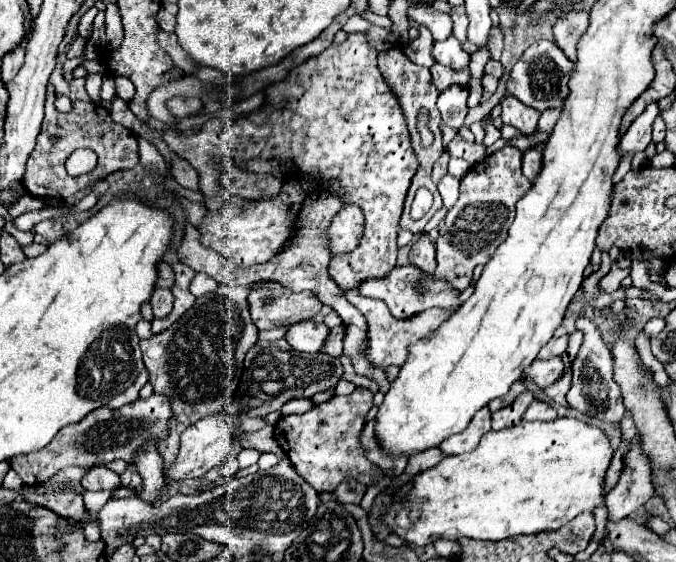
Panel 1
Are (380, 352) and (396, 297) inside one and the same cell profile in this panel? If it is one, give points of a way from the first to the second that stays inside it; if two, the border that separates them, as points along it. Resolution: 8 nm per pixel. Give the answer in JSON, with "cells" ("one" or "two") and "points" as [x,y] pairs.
{"cells":"two","points":[[357,289],[361,296],[383,300],[395,318],[411,318],[412,315],[436,307],[453,311]]}

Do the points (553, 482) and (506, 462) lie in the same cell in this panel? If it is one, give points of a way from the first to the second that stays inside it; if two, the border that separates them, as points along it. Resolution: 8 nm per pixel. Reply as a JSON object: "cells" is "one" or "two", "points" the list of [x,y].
{"cells":"one","points":[[524,463]]}

